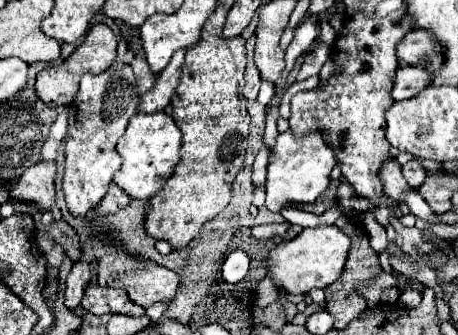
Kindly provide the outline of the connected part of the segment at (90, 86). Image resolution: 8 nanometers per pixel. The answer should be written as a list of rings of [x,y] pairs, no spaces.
[[[112,63],[108,71],[100,73],[100,75],[84,75],[80,81],[80,91],[74,99],[74,103],[68,107],[68,141],[66,141],[66,165],[64,165],[64,181],[62,181],[62,189],[64,189],[64,197],[66,197],[66,205],[68,211],[74,217],[86,217],[90,209],[94,209],[102,197],[108,191],[108,185],[114,177],[114,173],[120,169],[120,155],[116,151],[116,143],[118,139],[124,135],[126,125],[130,121],[130,117],[136,113],[138,109],[138,93],[136,93],[136,79],[134,73],[130,69],[130,65],[126,63]]]

